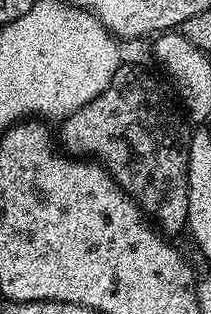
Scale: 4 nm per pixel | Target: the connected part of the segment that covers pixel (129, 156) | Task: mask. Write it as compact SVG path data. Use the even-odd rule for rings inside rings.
M121 64L110 84L90 104L82 104L59 123L58 142L69 155L95 160L107 170L120 189L126 191L136 205L165 235L173 236L188 224L188 144L189 123L172 111L160 86L140 66Z

